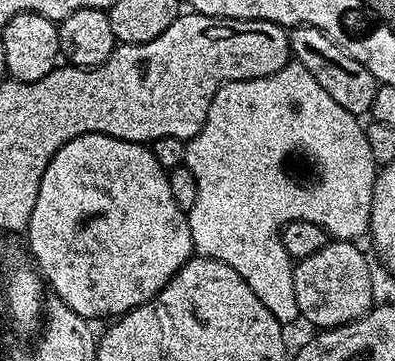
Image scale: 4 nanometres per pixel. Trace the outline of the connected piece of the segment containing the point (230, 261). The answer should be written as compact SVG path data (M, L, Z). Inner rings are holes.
M290 61L286 67L279 69L279 73L274 75L258 79L240 79L234 83L221 84L207 109L207 121L203 121L203 129L199 129L197 136L185 144L184 166L189 167L191 173L195 173L195 185L199 185L199 194L195 196L195 205L187 213L194 252L200 258L223 261L223 265L231 265L231 269L235 269L235 273L239 273L239 277L243 277L243 281L247 281L247 285L255 293L255 297L259 297L259 301L263 301L263 305L267 305L267 309L271 309L271 317L275 317L283 325L298 322L299 319L299 305L295 301L295 289L293 288L295 263L289 258L287 249L283 249L283 241L281 240L285 224L307 221L321 227L337 241L360 240L360 235L364 236L369 230L371 197L373 196L373 186L377 180L379 164L375 161L375 157L371 157L371 145L367 145L365 127L361 122L362 120L358 116L343 109L343 105L337 104L331 98L331 93L327 93L327 89L323 89L323 85L319 85L319 81L315 81L315 77L311 77L311 73L307 73L307 69L303 69L301 63Z

